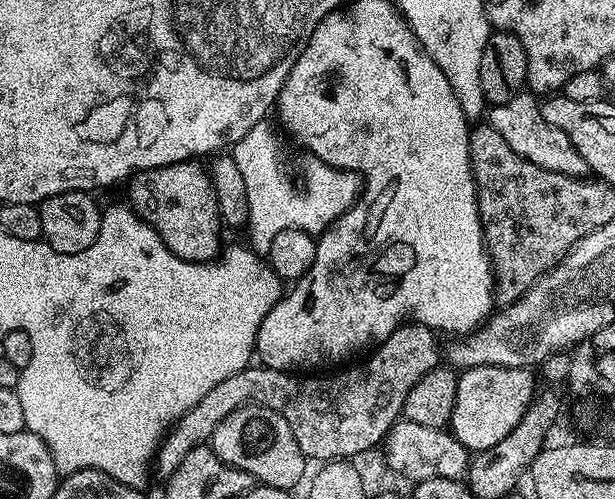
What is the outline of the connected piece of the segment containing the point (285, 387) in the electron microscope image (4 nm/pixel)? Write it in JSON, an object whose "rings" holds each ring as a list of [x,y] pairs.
{"rings":[[[405,322],[395,328],[383,342],[377,344],[372,356],[365,364],[353,368],[341,367],[333,376],[328,374],[293,374],[279,372],[263,366],[249,366],[230,378],[222,378],[214,390],[202,397],[202,402],[186,414],[164,433],[154,457],[154,472],[167,478],[172,476],[191,448],[211,441],[212,431],[234,409],[243,404],[261,404],[286,418],[294,442],[309,461],[327,462],[356,458],[359,452],[368,452],[379,445],[389,429],[401,419],[406,402],[406,394],[414,387],[414,382],[441,363],[442,348],[436,345],[437,333],[425,324]]]}

